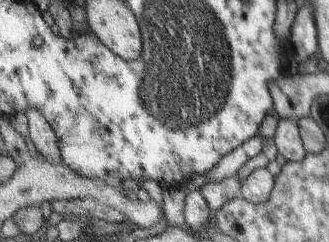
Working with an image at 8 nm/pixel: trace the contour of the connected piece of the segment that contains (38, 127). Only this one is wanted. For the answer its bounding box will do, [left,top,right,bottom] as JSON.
[23,109,61,165]

